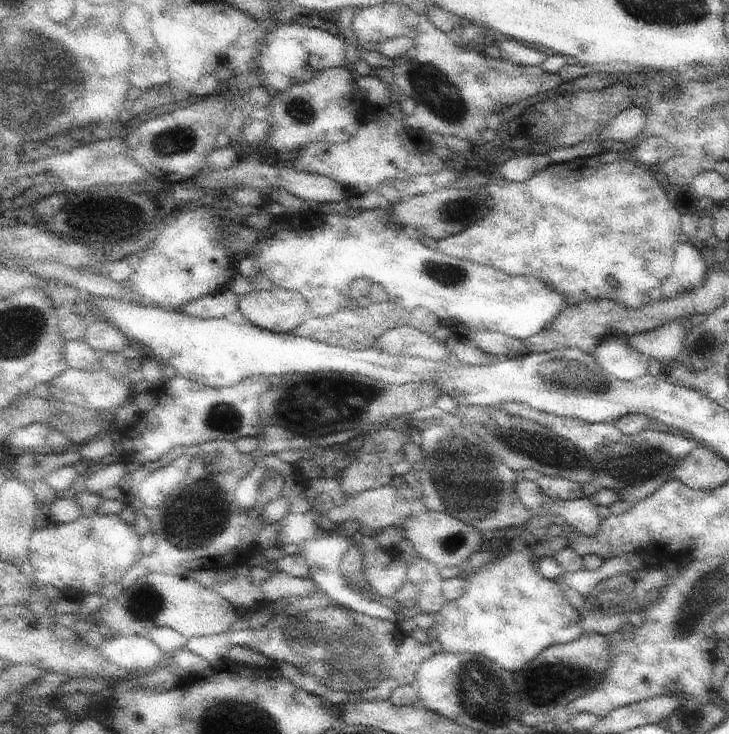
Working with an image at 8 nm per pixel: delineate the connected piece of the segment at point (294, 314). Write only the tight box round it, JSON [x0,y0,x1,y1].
[239,286,312,333]

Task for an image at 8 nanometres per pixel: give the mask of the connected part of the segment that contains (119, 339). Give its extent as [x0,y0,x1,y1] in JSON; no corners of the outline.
[85,321,128,353]

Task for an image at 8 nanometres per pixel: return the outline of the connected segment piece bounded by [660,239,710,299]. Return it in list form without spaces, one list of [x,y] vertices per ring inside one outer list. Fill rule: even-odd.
[[[683,239],[675,252],[675,261],[668,280],[660,287],[664,298],[681,295],[684,291],[704,286],[709,273],[708,264],[692,241]]]

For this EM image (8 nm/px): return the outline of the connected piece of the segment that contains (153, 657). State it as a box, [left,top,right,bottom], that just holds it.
[99,635,165,674]

